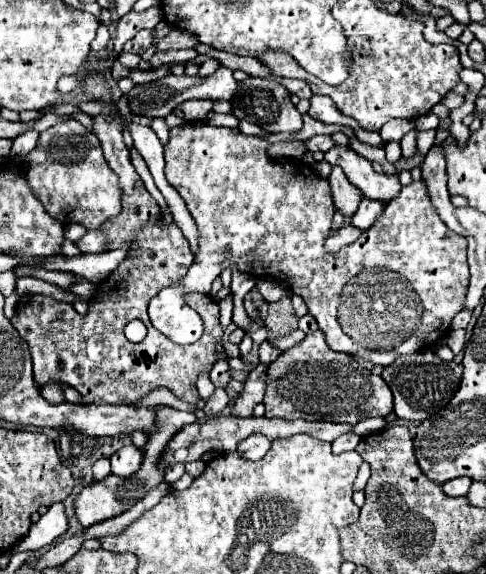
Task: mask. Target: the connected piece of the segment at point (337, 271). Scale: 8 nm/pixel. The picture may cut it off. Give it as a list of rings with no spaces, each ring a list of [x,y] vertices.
[[[189,122],[185,126],[175,126],[171,128],[171,136],[169,136],[169,142],[165,146],[165,178],[167,182],[181,194],[181,198],[185,200],[187,204],[187,210],[189,214],[193,216],[195,224],[197,224],[197,230],[199,230],[199,252],[195,256],[195,262],[193,266],[189,268],[187,276],[181,280],[179,286],[169,286],[165,290],[161,290],[151,302],[149,302],[149,318],[151,318],[151,324],[161,332],[165,334],[171,342],[177,342],[177,344],[193,344],[197,338],[201,338],[203,334],[203,322],[201,318],[193,312],[193,308],[189,308],[185,302],[183,302],[183,292],[201,292],[201,294],[209,294],[211,292],[211,282],[225,270],[233,270],[237,268],[239,272],[249,272],[251,274],[251,268],[253,268],[253,276],[257,278],[273,278],[273,280],[281,280],[285,284],[289,284],[291,292],[293,294],[301,294],[303,300],[307,302],[309,306],[309,314],[317,320],[319,324],[319,330],[325,334],[327,338],[327,344],[329,348],[333,348],[335,352],[345,352],[345,354],[351,354],[351,356],[359,356],[363,360],[369,360],[373,364],[379,364],[379,366],[389,366],[397,356],[401,354],[411,354],[411,352],[419,352],[419,350],[427,350],[435,344],[441,342],[441,338],[445,338],[449,334],[449,328],[451,328],[451,320],[453,316],[465,308],[465,294],[467,294],[467,286],[469,286],[469,266],[467,266],[467,242],[465,238],[461,238],[459,234],[453,234],[449,228],[443,226],[439,214],[433,210],[431,206],[431,200],[427,196],[427,190],[425,190],[425,184],[423,182],[413,182],[409,186],[405,186],[399,194],[399,198],[395,198],[393,202],[389,202],[385,206],[385,212],[383,216],[377,218],[375,226],[361,232],[359,240],[355,240],[353,244],[349,244],[347,248],[341,248],[341,252],[337,254],[329,254],[324,248],[325,240],[330,234],[331,222],[335,213],[335,207],[332,201],[329,182],[327,179],[319,178],[317,172],[307,166],[303,160],[273,160],[269,154],[269,142],[259,138],[259,136],[247,136],[247,134],[241,134],[241,132],[233,132],[231,128],[219,128],[219,126],[211,126],[207,122]]]

